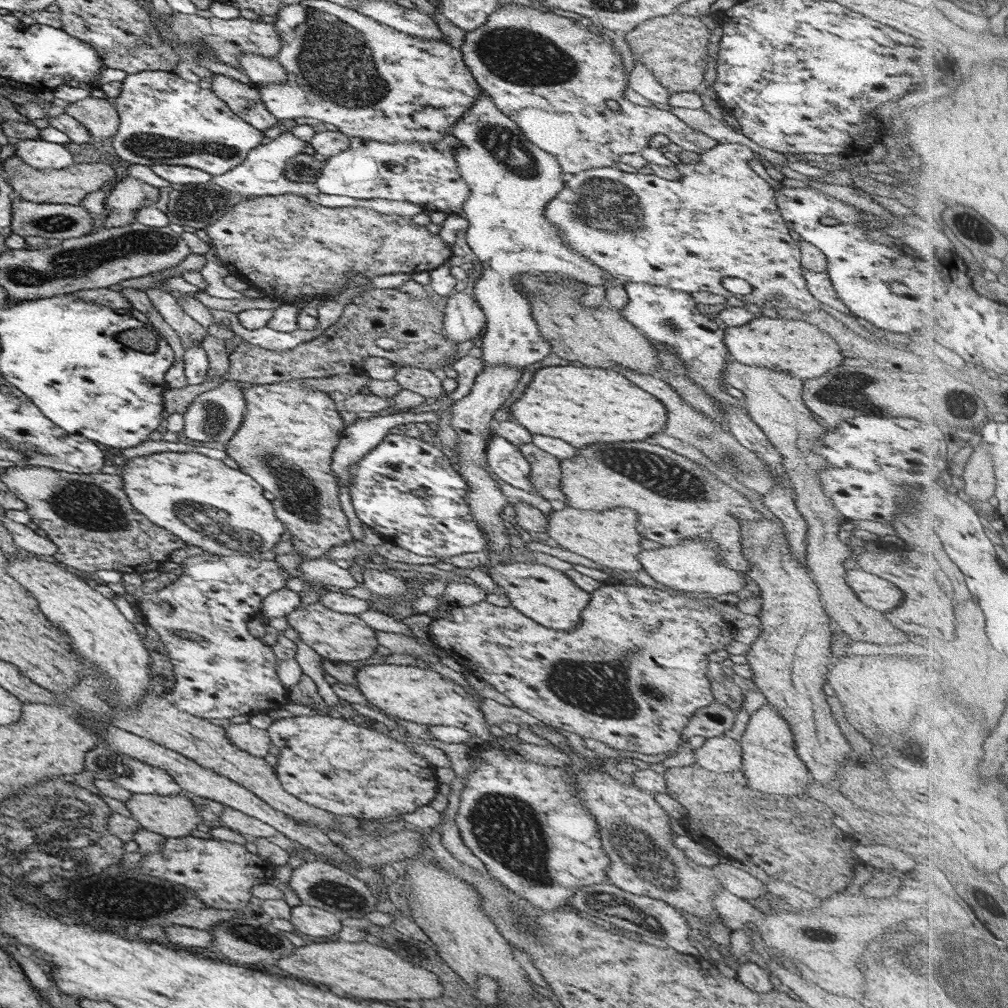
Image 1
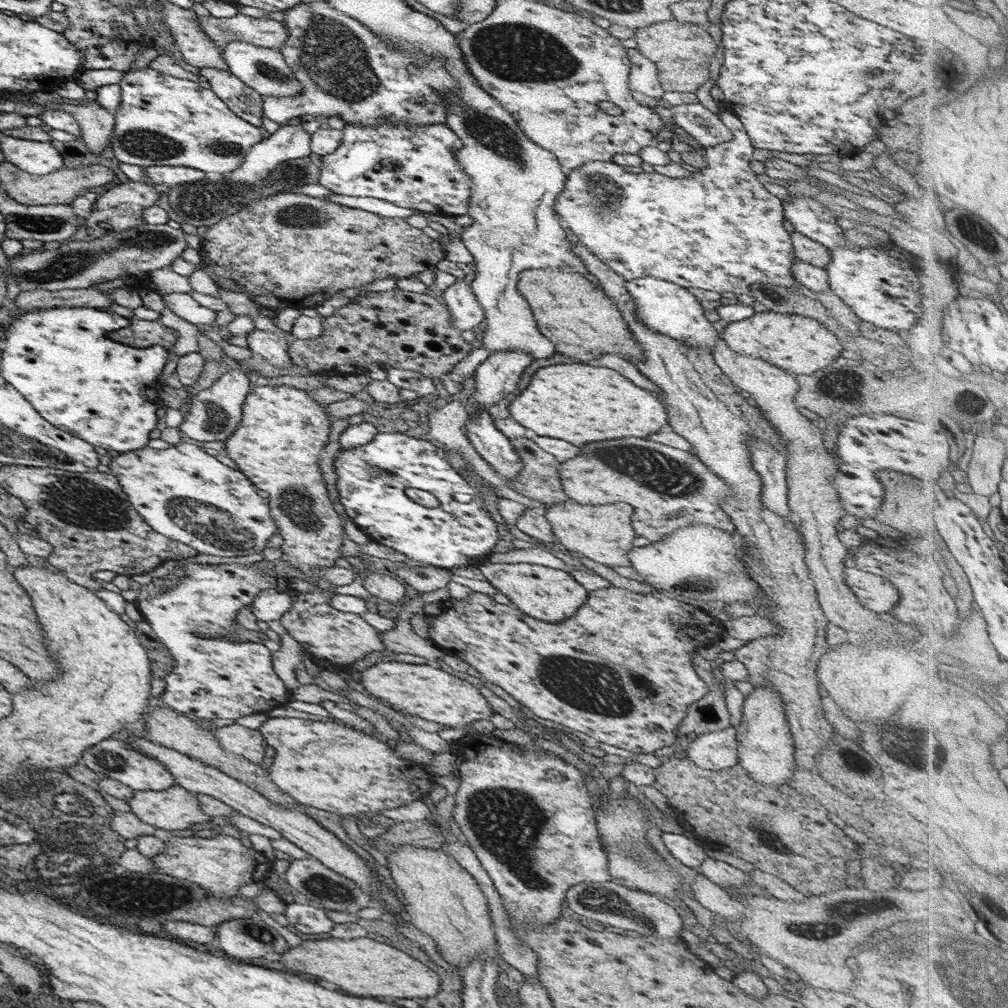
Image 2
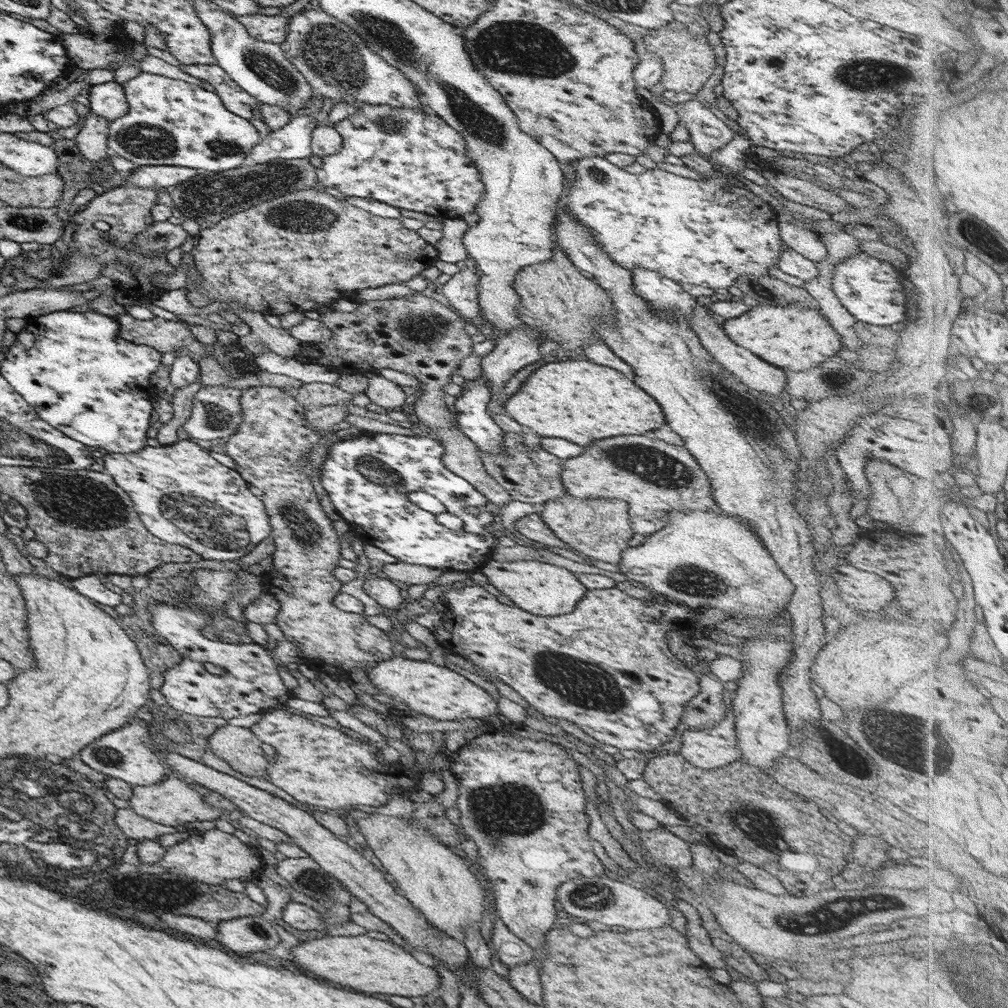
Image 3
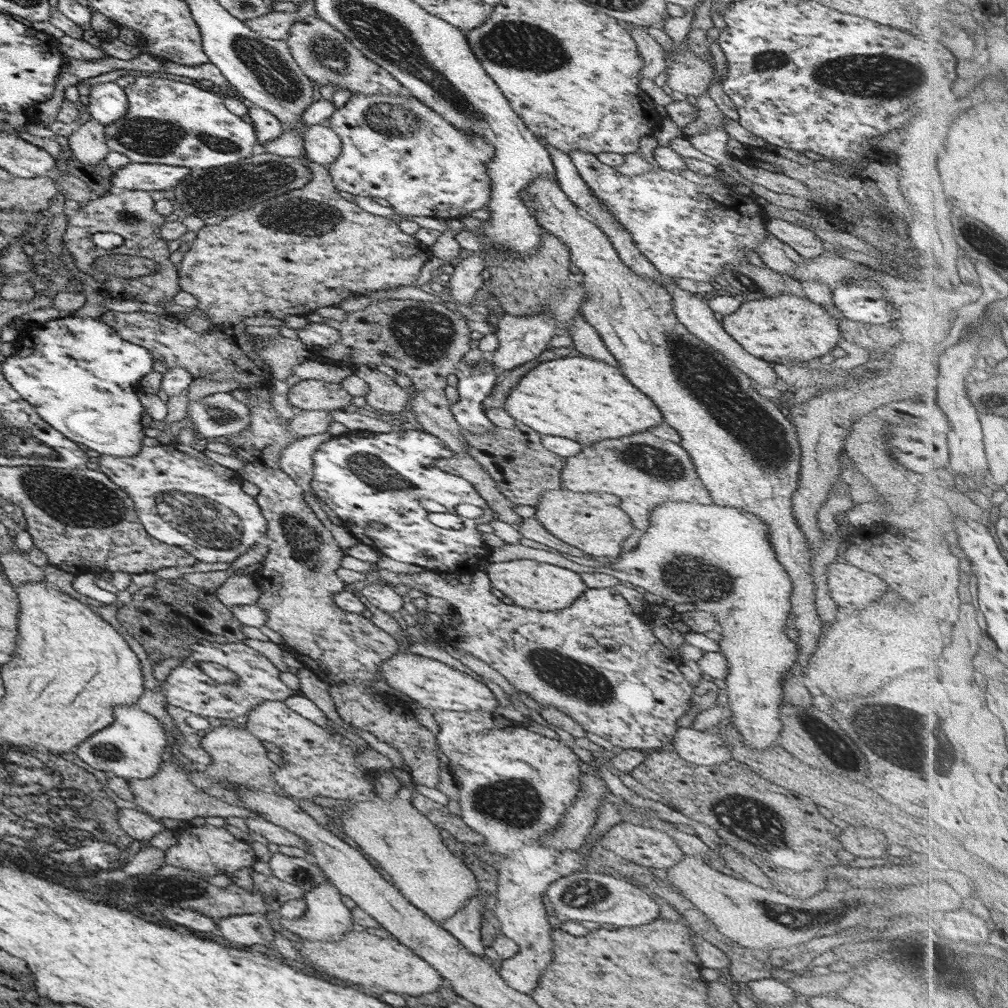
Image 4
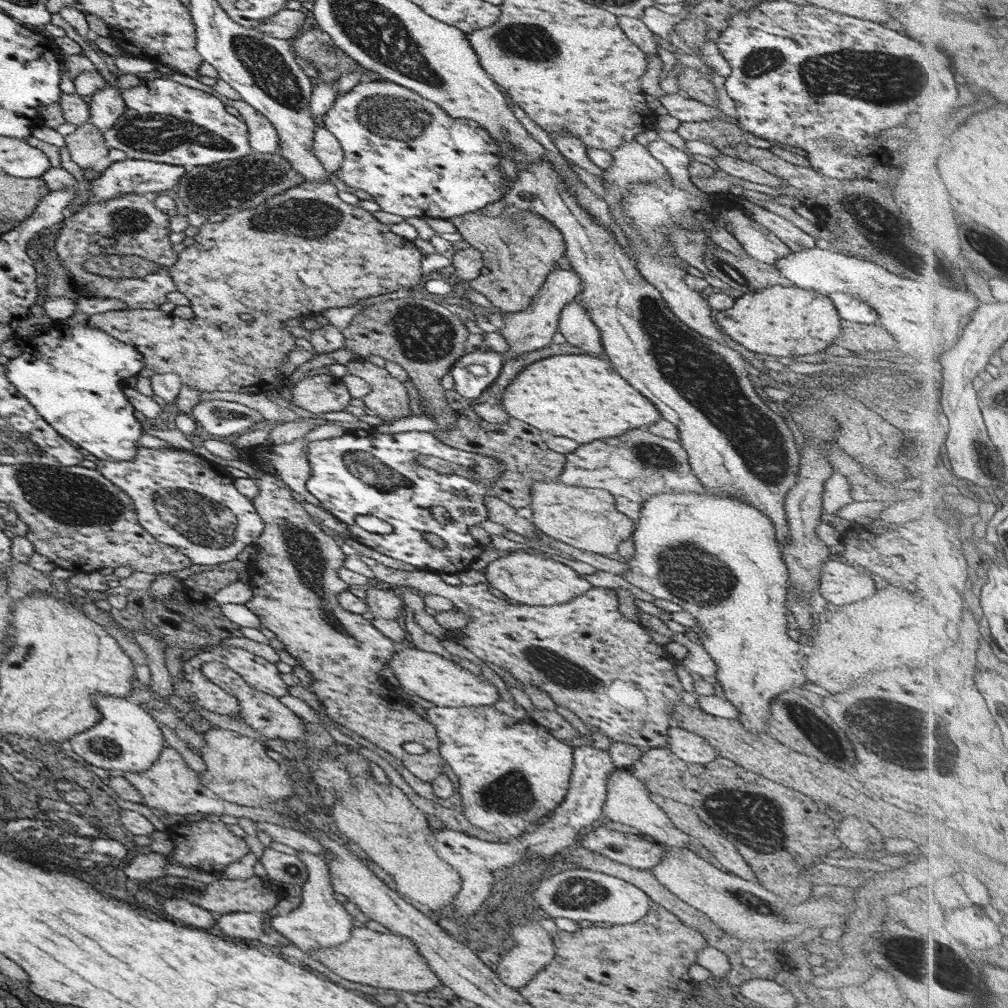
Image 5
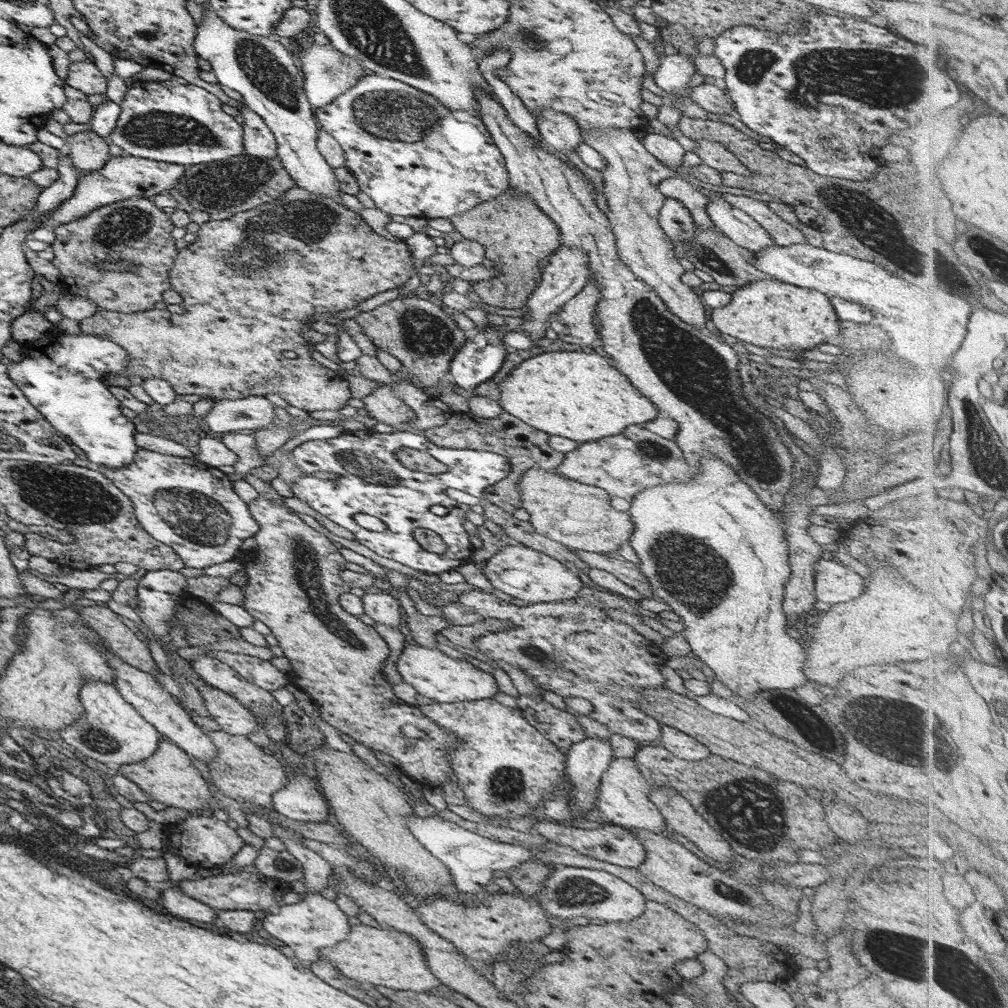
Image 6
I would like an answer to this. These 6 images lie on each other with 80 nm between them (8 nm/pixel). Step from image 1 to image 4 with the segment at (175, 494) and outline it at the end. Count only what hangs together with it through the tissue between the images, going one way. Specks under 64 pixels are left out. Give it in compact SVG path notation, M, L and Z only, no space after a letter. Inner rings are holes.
M183 428L181 432L181 438L179 438L179 443L167 443L165 445L157 446L142 446L139 452L128 458L111 457L106 455L101 455L99 457L99 470L107 479L109 479L113 484L116 484L121 490L124 490L128 494L128 498L131 500L131 508L136 512L136 517L141 523L143 530L153 538L156 538L159 542L177 546L182 548L187 554L190 554L193 558L201 562L207 562L207 564L213 564L213 562L233 562L235 558L241 556L250 546L258 543L263 539L264 532L266 531L266 520L261 514L260 508L257 506L255 499L241 491L242 478L235 472L227 470L219 464L215 464L213 460L210 460L201 451L197 451L191 447L193 441L192 430L189 428Z

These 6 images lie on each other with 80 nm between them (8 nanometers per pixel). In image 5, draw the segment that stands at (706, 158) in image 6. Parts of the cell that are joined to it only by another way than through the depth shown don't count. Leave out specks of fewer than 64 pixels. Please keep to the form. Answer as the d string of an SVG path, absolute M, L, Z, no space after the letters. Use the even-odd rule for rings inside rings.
M724 153L713 157L712 160L719 170L723 170L723 172L726 172L731 176L749 180L749 182L755 184L765 185L771 189L782 187L782 180L780 178L765 172L762 168L759 168L750 162L727 156Z

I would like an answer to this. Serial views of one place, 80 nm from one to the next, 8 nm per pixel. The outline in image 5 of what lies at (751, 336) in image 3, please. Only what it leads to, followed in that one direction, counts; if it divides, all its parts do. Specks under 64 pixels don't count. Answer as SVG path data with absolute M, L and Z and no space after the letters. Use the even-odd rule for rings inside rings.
M766 286L752 293L743 293L724 311L714 312L713 320L721 331L743 348L751 350L755 358L787 357L794 358L807 354L817 354L832 344L833 338L840 338L839 317L833 303L814 290L799 287Z

